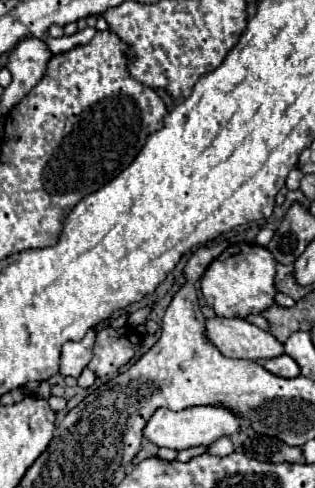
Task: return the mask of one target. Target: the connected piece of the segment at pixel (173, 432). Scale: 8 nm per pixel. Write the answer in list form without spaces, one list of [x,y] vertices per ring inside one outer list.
[[[193,406],[193,408],[179,410],[179,412],[159,408],[149,418],[149,422],[145,426],[145,436],[157,446],[185,450],[185,448],[193,448],[193,446],[209,446],[221,436],[237,434],[239,428],[241,428],[241,418],[225,406]]]

